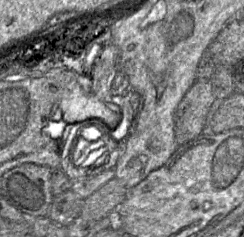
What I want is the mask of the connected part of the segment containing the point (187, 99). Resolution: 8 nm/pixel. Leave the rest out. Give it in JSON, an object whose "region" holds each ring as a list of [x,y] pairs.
{"region":[[[196,81],[187,91],[174,114],[174,133],[178,146],[203,133],[206,117],[214,101],[210,81]]]}

